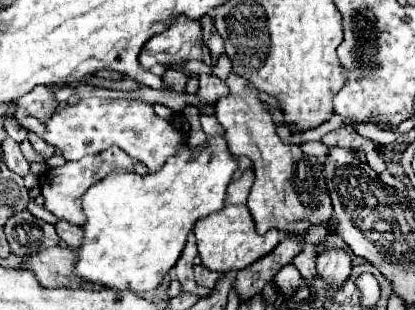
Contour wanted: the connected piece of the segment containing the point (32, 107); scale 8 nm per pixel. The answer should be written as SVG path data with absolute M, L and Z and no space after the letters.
M35 87L33 91L29 91L27 95L23 95L17 101L17 107L27 109L33 117L37 117L41 123L45 123L47 119L51 119L51 115L55 113L59 101L55 99L55 95L51 93L51 87Z

